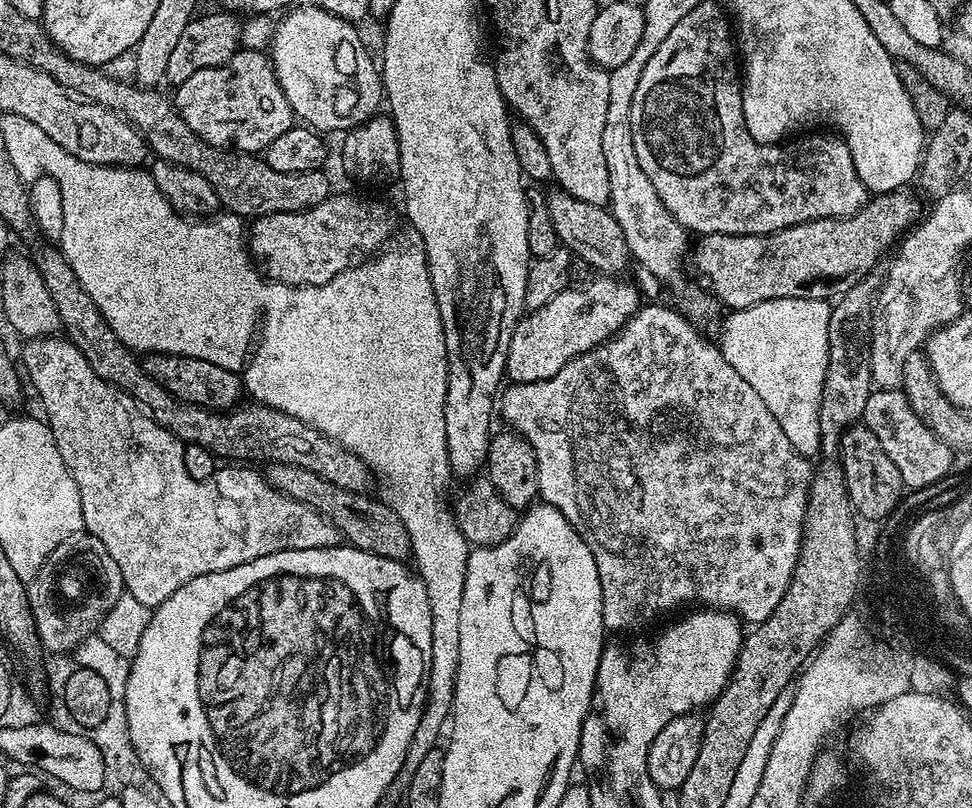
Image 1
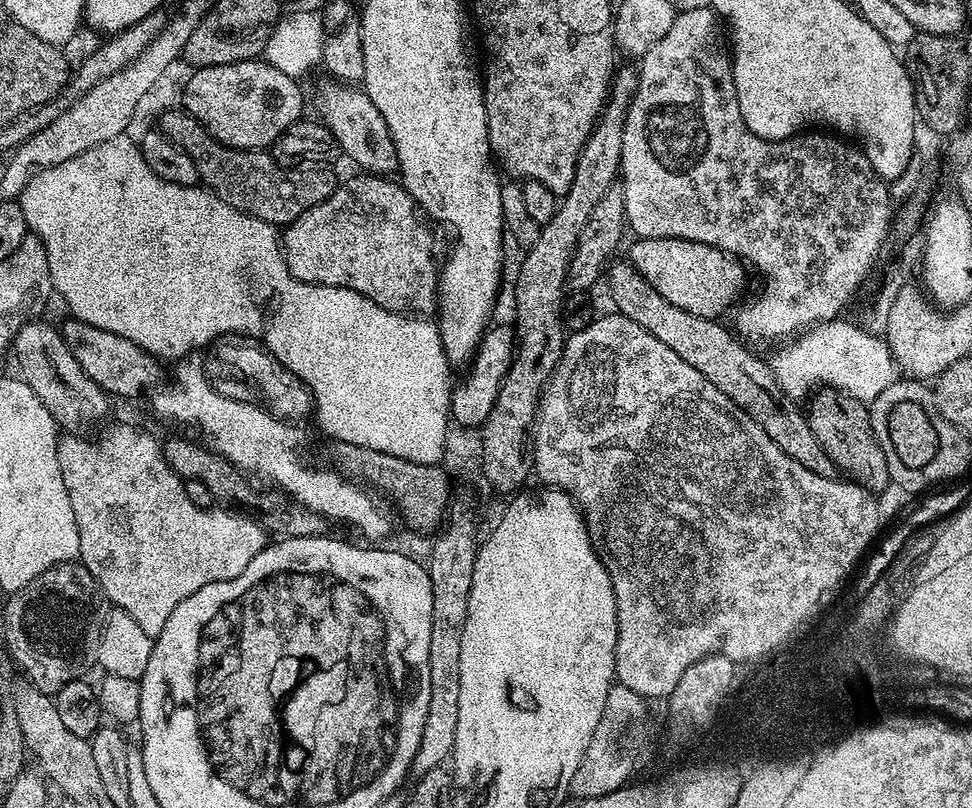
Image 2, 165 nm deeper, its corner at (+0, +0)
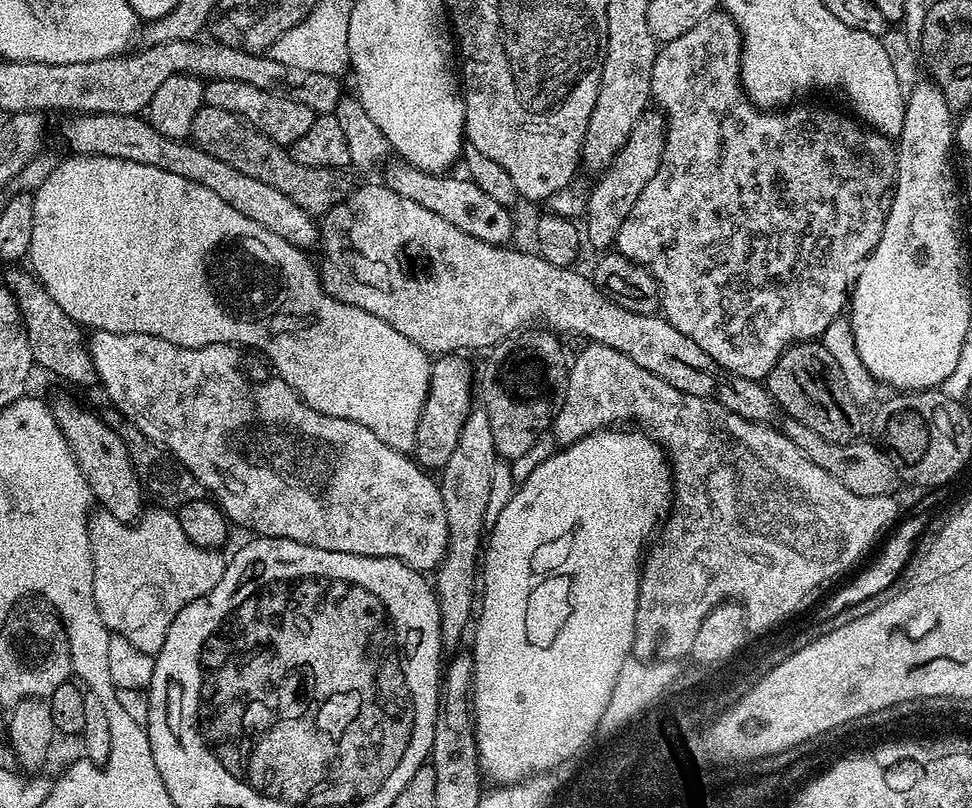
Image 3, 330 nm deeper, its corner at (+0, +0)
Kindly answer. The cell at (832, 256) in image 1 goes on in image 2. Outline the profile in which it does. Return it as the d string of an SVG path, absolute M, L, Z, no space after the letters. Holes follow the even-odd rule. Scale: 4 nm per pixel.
M641 237L634 242L628 254L629 261L662 294L662 298L666 298L666 302L690 314L715 320L723 317L723 312L745 295L744 283L748 280L745 265L731 252L686 238Z

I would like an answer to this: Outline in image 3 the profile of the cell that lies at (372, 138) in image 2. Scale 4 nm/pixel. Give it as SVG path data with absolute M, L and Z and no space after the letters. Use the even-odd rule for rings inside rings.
M392 158L383 165L382 183L394 194L402 194L402 198L410 198L410 202L418 202L418 206L426 206L438 218L446 218L450 226L458 226L458 230L466 230L474 238L482 242L490 242L501 246L507 245L512 236L512 216L507 207L494 198L488 197L474 182L463 175L437 174L435 172L423 172L415 168L413 164L407 164L405 160Z

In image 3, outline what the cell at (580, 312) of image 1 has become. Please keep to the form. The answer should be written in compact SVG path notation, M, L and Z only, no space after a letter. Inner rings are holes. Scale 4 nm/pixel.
M445 354L431 361L428 393L424 399L422 414L418 418L414 449L416 463L425 470L442 470L446 466L450 454L454 454L454 446L458 446L458 434L462 434L462 426L473 410L474 372L468 369L464 358L460 354Z

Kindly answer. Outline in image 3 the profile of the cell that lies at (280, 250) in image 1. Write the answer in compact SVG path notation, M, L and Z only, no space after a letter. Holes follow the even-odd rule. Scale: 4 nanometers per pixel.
M382 182L353 187L343 204L324 213L319 231L318 275L324 293L382 318L382 322L394 326L402 338L410 338L414 346L433 357L460 354L465 351L463 348L490 350L509 336L544 320L543 327L557 334L577 332L585 336L585 341L605 344L626 354L638 362L642 370L650 370L650 374L686 394L717 400L726 410L747 420L771 421L774 401L761 381L725 372L714 358L710 358L710 354L706 354L706 350L702 350L702 346L690 342L682 330L674 330L663 315L635 313L624 308L599 288L592 278L575 272L575 267L559 268L546 262L535 251L519 252L513 246L482 242L466 234L466 230L450 226L446 218L438 218L438 214L426 210L426 206L418 206L418 202L402 198L402 194L394 194L394 190Z

